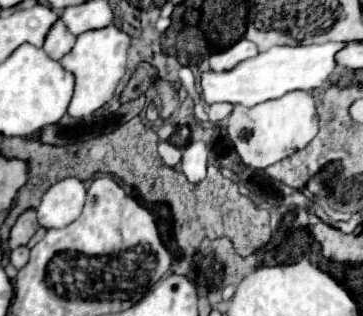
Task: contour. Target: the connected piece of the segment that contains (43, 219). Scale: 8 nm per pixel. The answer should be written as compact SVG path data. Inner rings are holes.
M68 177L52 185L44 197L38 211L38 223L46 229L66 227L80 217L86 199L86 187L80 179Z

